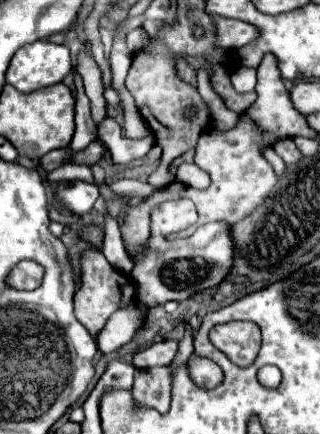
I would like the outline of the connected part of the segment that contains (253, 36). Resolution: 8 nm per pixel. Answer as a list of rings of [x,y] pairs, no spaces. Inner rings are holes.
[[[215,18],[217,22],[217,44],[223,48],[241,48],[259,38],[259,28],[241,20]]]

